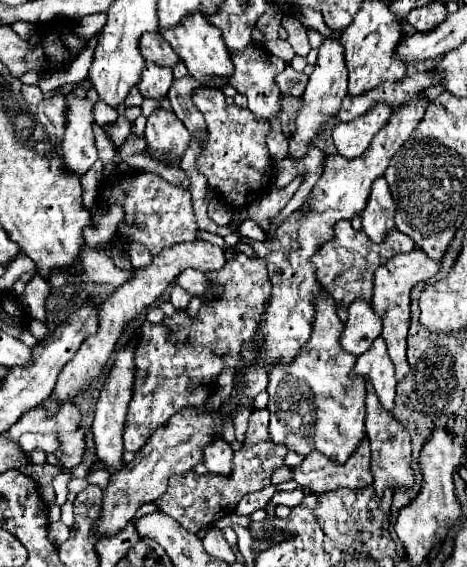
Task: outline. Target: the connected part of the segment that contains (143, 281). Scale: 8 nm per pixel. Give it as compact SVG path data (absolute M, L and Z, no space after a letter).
M192 241L192 243L180 243L176 247L170 247L166 251L162 251L158 257L152 259L152 263L144 269L136 269L136 277L132 281L128 281L126 285L118 287L102 305L100 305L100 315L98 315L98 333L88 337L82 347L78 349L78 353L70 359L70 363L66 363L66 367L62 369L62 373L58 375L58 383L52 391L52 395L46 399L46 409L48 413L56 411L56 403L66 401L68 397L74 397L78 391L86 389L88 383L100 375L102 367L106 365L106 361L110 359L110 353L114 351L116 341L120 339L124 327L138 317L138 313L148 307L150 303L154 303L164 289L176 279L176 275L180 275L184 269L198 269L198 271L220 271L226 263L226 253L218 247L212 245L208 241Z

